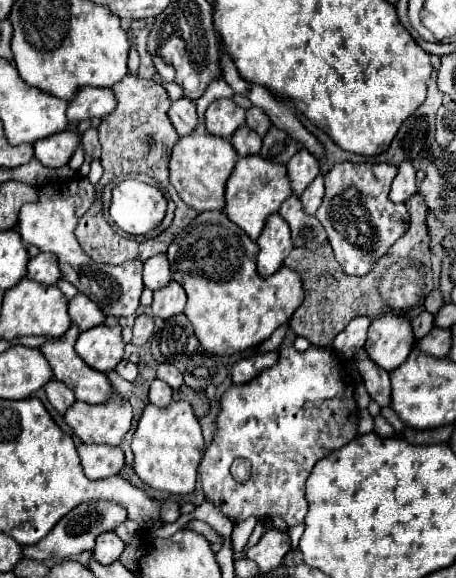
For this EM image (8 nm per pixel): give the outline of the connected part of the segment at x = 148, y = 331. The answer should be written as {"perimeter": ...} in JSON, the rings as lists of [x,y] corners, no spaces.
{"perimeter":[[[139,315],[135,319],[135,325],[133,325],[133,343],[137,347],[141,347],[143,343],[149,341],[149,337],[153,335],[153,317],[149,315]]]}

